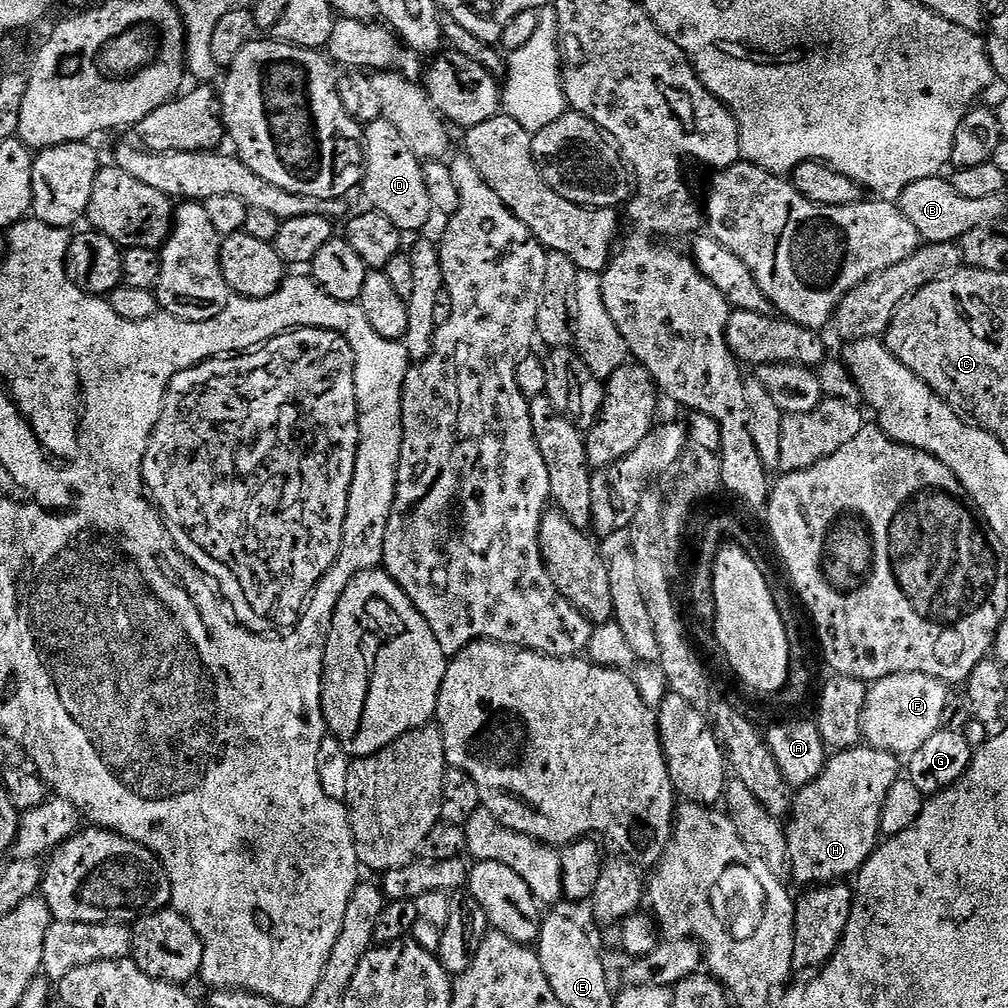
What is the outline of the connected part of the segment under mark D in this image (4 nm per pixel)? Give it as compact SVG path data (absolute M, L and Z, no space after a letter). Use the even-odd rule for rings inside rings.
M378 119L373 124L367 125L362 132L362 147L364 149L364 175L362 177L362 193L369 200L371 211L386 214L386 218L390 218L390 222L394 222L394 226L398 226L398 230L402 234L408 232L420 232L428 224L428 219L433 219L434 213L430 206L430 198L426 195L426 182L424 181L424 164L414 154L414 150L410 150L410 146L406 146L402 134L398 134L395 126L390 126L390 122Z

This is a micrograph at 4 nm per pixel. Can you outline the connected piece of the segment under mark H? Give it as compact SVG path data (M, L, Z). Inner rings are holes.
M867 746L837 751L824 765L819 778L795 793L790 819L786 824L788 837L786 860L787 863L792 863L793 878L800 884L808 884L804 886L823 886L855 877L878 847L878 841L882 836L880 830L882 806L886 802L886 794L890 794L890 786L894 786L894 782L901 779L901 776L901 761L891 752Z

